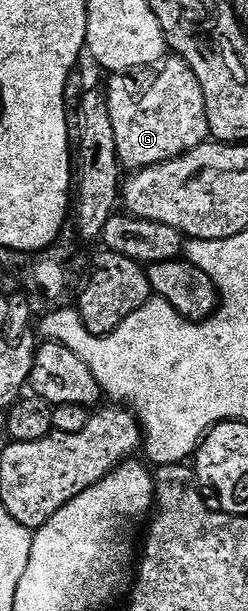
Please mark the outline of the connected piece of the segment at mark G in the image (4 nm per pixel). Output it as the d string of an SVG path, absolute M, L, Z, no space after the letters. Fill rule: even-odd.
M177 58L167 59L158 70L158 77L135 100L130 100L127 104L114 102L110 105L112 130L116 130L116 154L118 163L123 169L151 168L157 164L175 160L185 152L192 151L196 146L207 143L210 136L204 90L200 90L200 82L196 82L196 74L192 74L190 67Z

